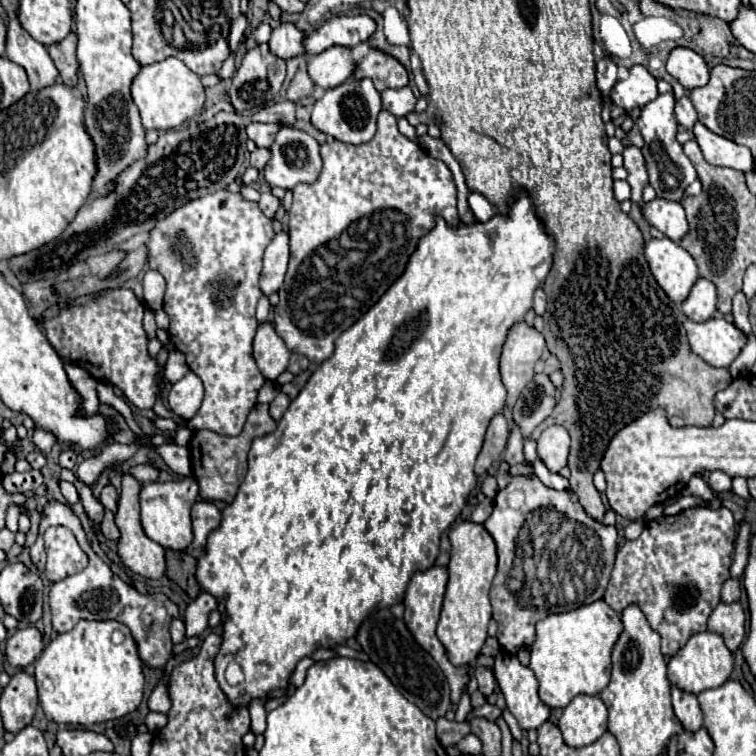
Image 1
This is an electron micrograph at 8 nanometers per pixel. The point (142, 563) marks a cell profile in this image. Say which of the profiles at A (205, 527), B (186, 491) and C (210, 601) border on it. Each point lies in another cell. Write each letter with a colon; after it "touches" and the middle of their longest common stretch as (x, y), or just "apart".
A: apart
B: touches (141, 522)
C: apart

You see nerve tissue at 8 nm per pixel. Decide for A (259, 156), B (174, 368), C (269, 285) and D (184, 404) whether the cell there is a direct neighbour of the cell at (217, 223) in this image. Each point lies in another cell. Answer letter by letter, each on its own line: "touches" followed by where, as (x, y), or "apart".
A: apart
B: touches (184, 357)
C: touches (262, 265)
D: touches (203, 394)

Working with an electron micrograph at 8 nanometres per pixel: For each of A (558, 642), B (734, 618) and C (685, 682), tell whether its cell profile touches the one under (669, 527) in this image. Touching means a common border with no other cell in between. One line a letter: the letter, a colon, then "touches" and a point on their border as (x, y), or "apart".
A: touches (609, 606)
B: touches (710, 613)
C: touches (685, 643)

